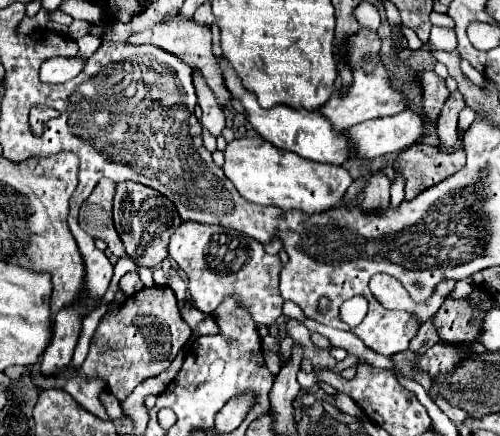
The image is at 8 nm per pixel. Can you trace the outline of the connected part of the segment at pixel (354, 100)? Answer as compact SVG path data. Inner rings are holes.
M379 62L379 66L375 68L375 72L369 74L369 76L367 76L363 70L353 72L353 82L351 82L351 86L343 88L341 84L337 84L337 86L333 88L331 98L325 102L325 106L319 108L319 112L331 122L331 126L335 126L333 130L339 132L339 130L347 130L347 126L353 126L353 124L365 122L365 120L399 114L399 112L403 112L405 108L407 108L407 100L389 86L389 72L387 72L387 68L383 66L383 62Z

